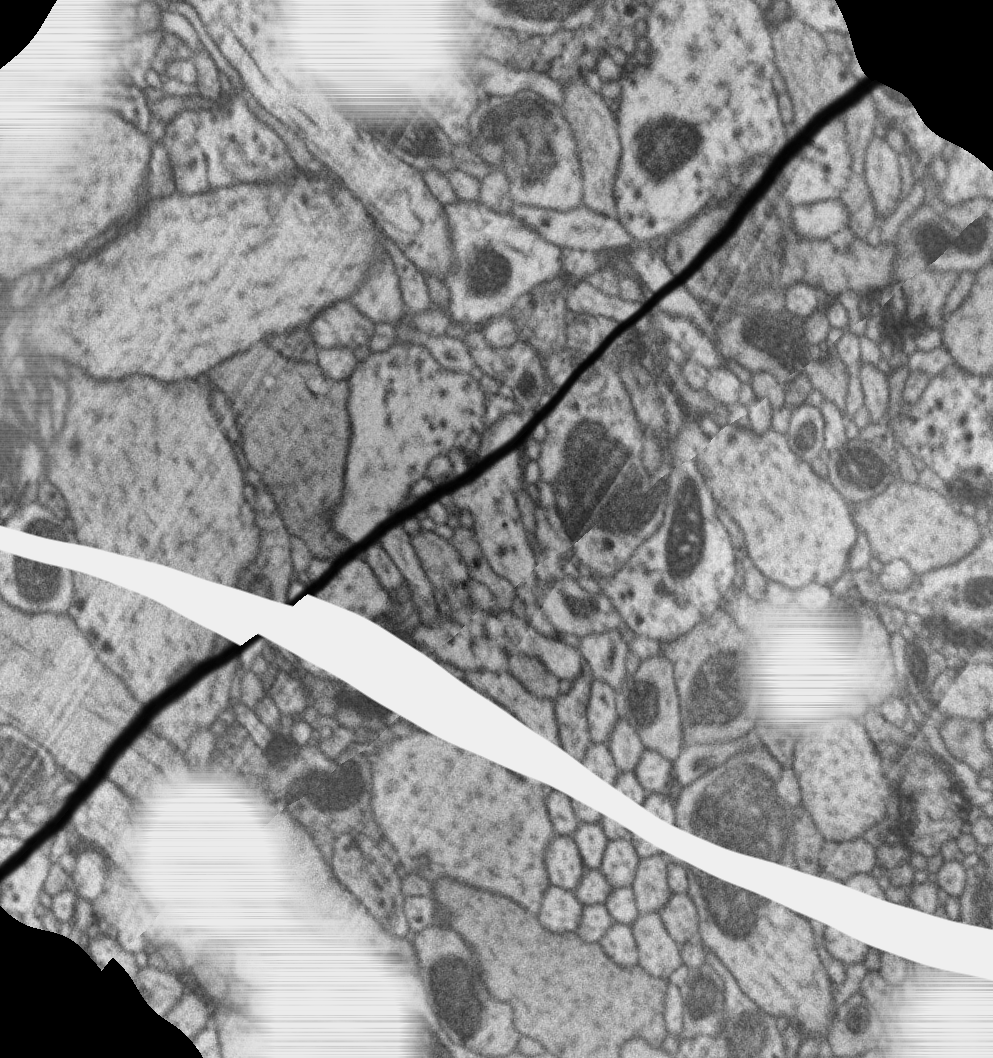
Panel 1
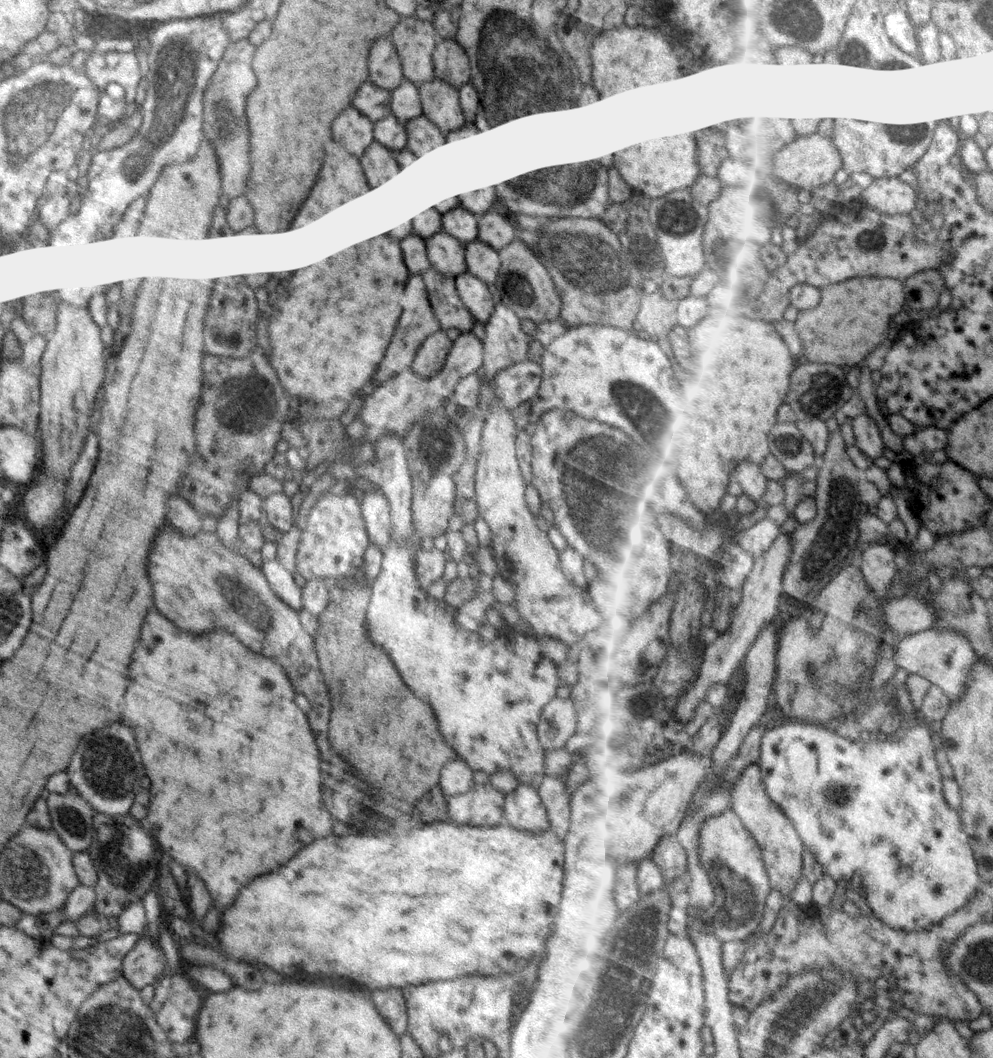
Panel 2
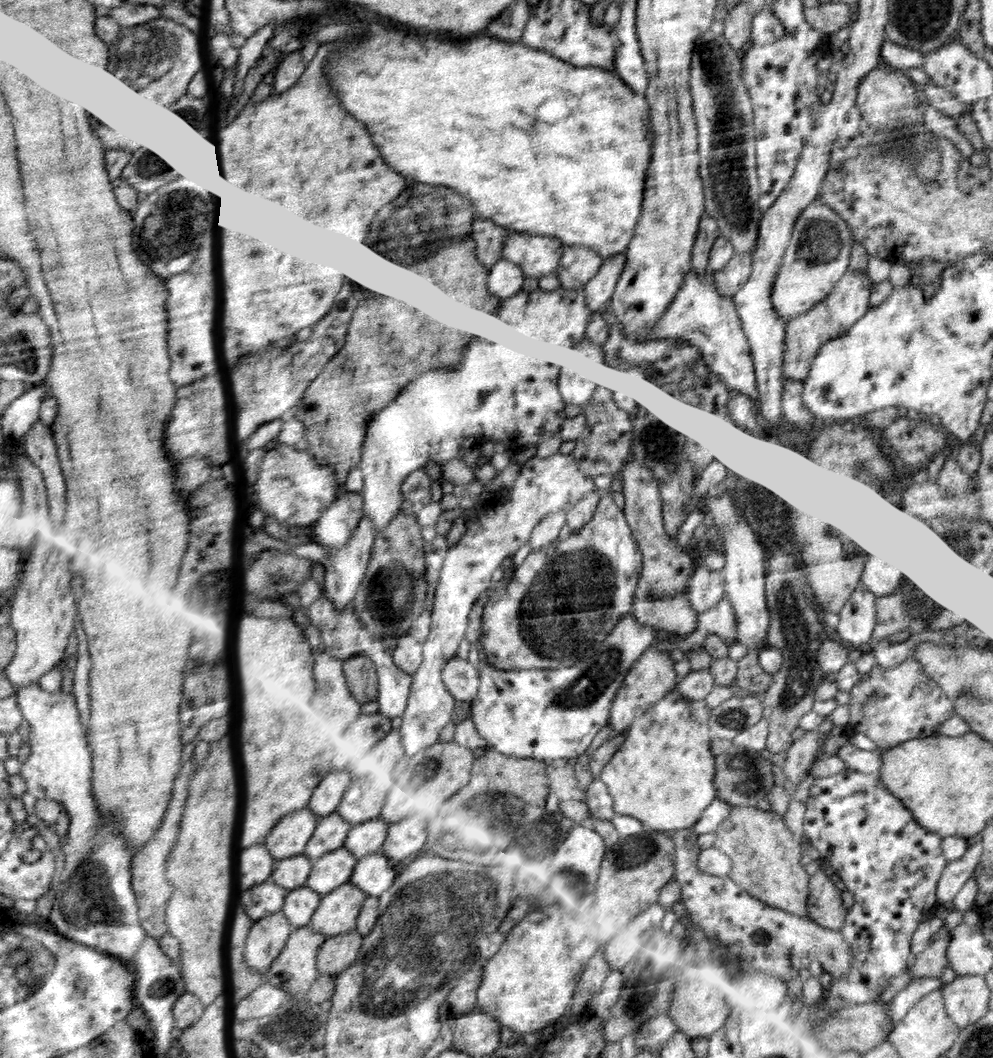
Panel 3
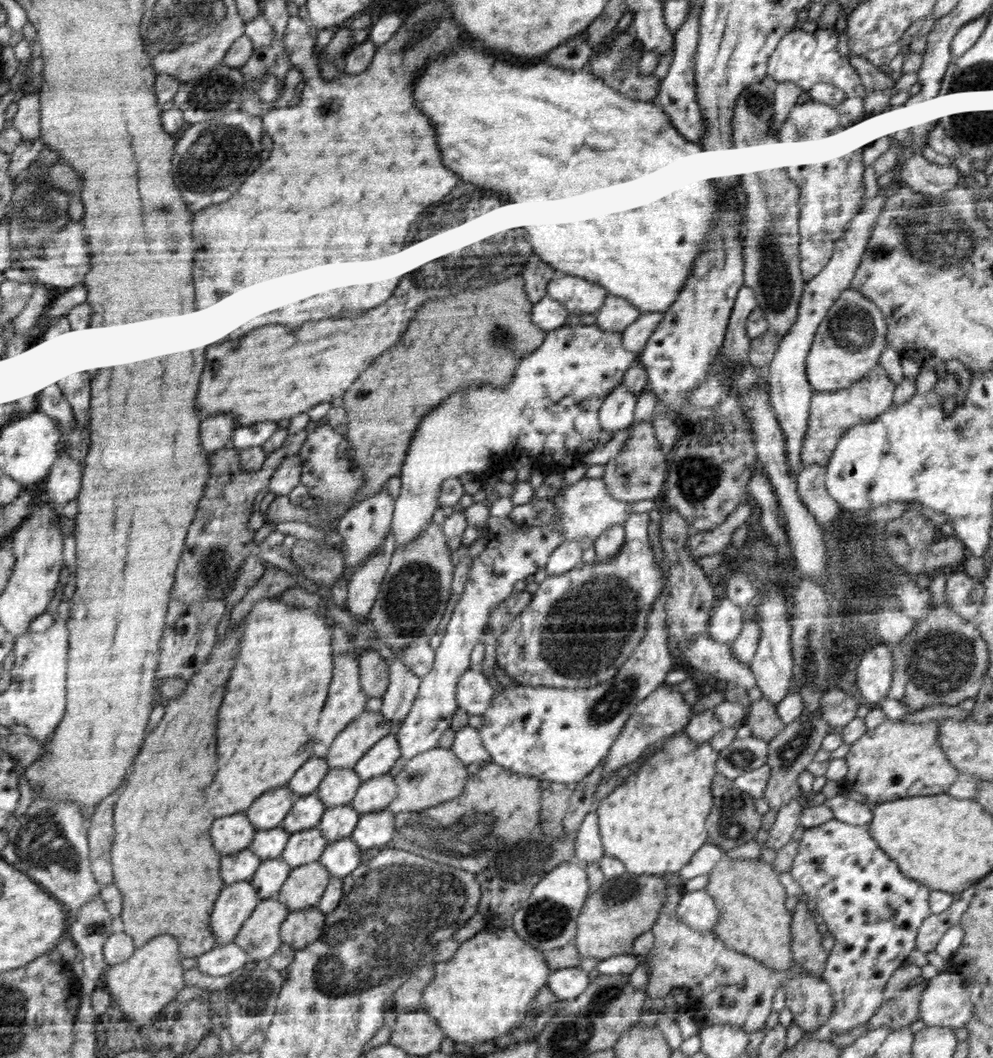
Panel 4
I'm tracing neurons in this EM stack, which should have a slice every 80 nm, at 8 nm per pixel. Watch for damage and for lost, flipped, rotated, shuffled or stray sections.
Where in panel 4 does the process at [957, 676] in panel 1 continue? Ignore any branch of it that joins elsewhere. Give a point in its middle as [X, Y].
[643, 1054]

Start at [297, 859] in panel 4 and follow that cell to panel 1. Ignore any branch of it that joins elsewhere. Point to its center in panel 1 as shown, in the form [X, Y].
[622, 860]

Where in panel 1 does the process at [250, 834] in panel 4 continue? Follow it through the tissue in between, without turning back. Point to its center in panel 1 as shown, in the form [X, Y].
[563, 910]

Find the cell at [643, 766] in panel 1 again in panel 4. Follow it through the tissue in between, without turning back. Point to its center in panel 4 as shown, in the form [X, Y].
[374, 830]

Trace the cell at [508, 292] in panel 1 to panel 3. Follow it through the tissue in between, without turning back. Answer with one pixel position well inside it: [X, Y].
[699, 316]

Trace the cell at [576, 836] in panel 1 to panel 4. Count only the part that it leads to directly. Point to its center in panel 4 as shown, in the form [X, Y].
[306, 813]

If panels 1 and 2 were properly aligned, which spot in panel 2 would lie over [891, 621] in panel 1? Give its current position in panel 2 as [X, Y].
[768, 260]

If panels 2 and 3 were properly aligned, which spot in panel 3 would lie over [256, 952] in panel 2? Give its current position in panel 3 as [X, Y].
[359, 41]

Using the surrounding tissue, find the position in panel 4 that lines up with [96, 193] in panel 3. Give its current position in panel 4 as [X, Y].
[144, 111]

